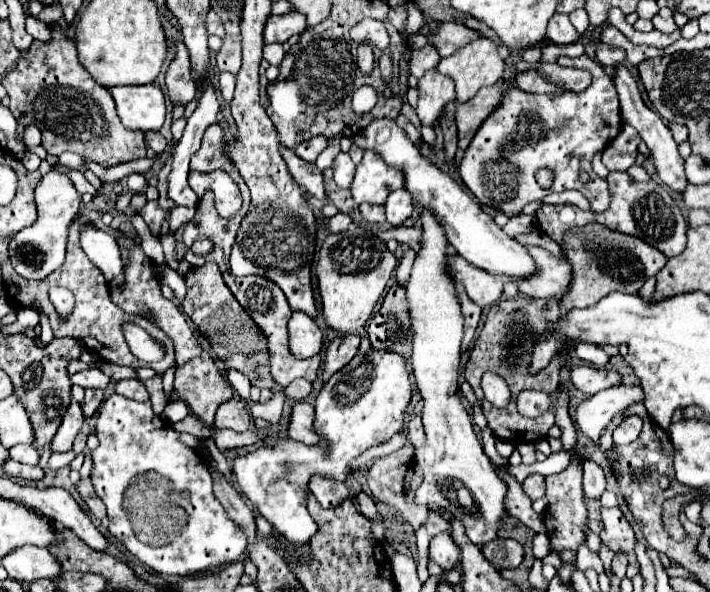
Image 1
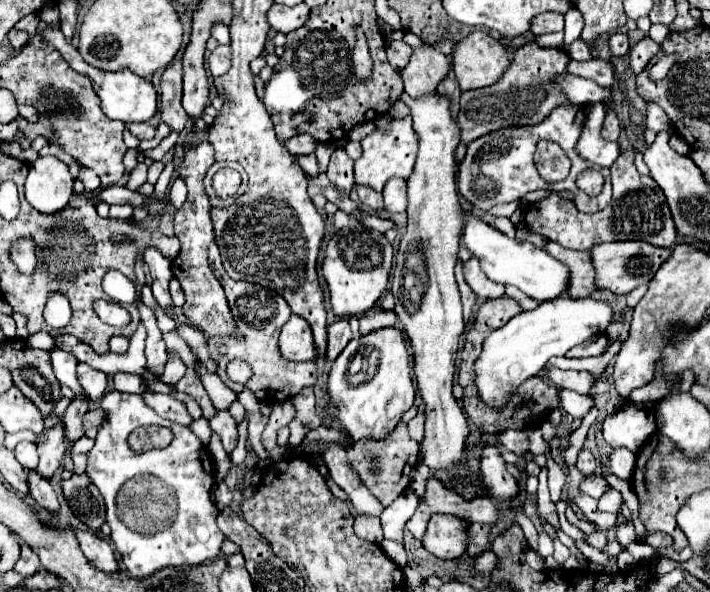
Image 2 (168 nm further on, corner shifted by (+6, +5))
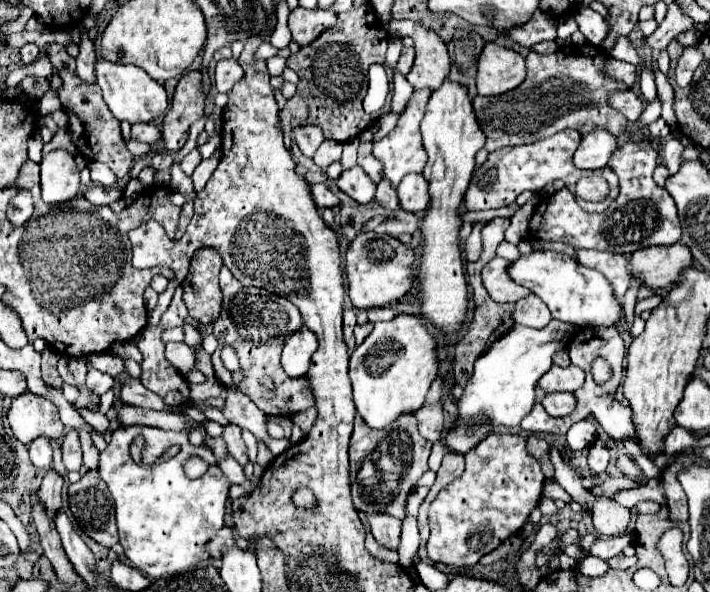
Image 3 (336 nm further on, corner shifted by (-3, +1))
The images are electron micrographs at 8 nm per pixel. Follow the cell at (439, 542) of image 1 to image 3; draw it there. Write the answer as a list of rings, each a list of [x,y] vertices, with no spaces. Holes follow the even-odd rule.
[[[514,433],[488,435],[482,441],[482,445],[478,445],[474,451],[470,451],[466,455],[466,471],[462,473],[462,477],[454,479],[450,485],[446,485],[430,505],[428,521],[430,521],[432,533],[428,539],[428,557],[434,563],[456,565],[456,567],[466,567],[466,565],[478,563],[480,557],[494,551],[508,537],[516,535],[522,529],[522,525],[530,517],[532,509],[542,499],[544,481],[546,481],[546,477],[540,469],[540,463],[527,452],[526,438],[514,435]]]

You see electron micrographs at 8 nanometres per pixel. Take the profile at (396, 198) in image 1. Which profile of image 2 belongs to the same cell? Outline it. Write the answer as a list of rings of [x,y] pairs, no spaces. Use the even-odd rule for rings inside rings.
[[[393,177],[387,181],[383,189],[383,199],[385,199],[385,209],[389,213],[401,213],[407,209],[407,181]]]

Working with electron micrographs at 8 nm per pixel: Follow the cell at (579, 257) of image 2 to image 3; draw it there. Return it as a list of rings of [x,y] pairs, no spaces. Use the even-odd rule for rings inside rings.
[[[578,249],[578,263],[590,269],[598,269],[606,275],[606,279],[614,287],[614,295],[618,299],[624,297],[624,293],[630,287],[630,267],[628,267],[628,255],[624,253],[610,253],[610,251],[596,251],[596,249]]]

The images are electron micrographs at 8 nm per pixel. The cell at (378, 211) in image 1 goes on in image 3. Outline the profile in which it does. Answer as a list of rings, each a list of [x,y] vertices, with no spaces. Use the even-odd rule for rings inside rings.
[[[382,179],[382,181],[378,183],[378,187],[376,187],[376,199],[380,201],[382,207],[386,207],[386,209],[390,209],[390,211],[398,209],[396,189],[394,189],[394,187],[390,185],[390,181],[386,181],[386,179]]]

